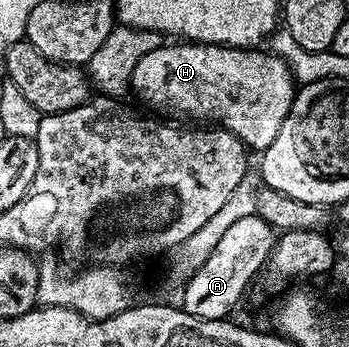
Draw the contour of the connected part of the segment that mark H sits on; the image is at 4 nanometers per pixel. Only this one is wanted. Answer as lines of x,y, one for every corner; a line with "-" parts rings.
191,41
178,45
182,46
161,44
148,52
136,64
133,89
142,90
143,100
151,102
158,110
175,110
186,118
195,118
198,124
217,124
233,132
251,151
267,150
272,140
276,140
276,132
280,132
280,124
284,124
294,103
296,83
288,63
262,48
208,46

